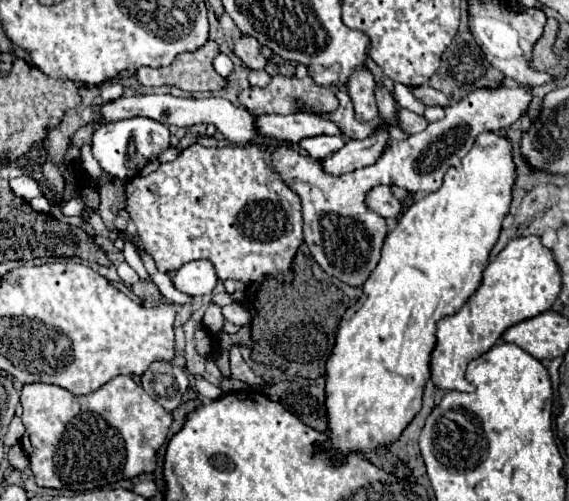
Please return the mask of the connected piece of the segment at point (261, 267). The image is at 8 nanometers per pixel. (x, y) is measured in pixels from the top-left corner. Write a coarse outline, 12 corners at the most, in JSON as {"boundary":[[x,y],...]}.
{"boundary":[[257,145],[127,187],[159,271],[293,281],[301,199]]}

